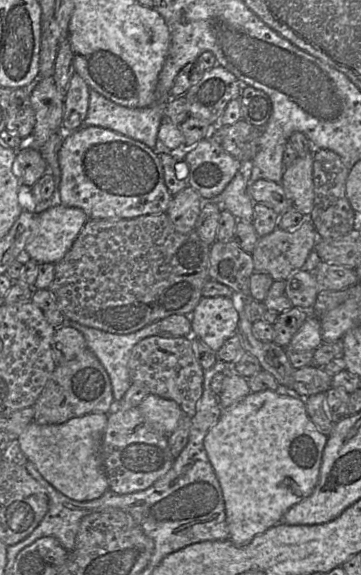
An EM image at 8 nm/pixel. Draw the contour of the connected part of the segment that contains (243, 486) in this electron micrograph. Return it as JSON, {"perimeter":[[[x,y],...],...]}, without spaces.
{"perimeter":[[[272,390],[250,392],[231,407],[222,409],[222,414],[218,422],[206,434],[203,445],[222,490],[229,540],[236,547],[242,547],[249,544],[256,535],[260,535],[278,524],[283,515],[292,506],[296,505],[312,493],[318,481],[323,449],[327,439],[328,437],[319,432],[307,415],[305,398],[301,398],[297,395],[282,394]]]}

